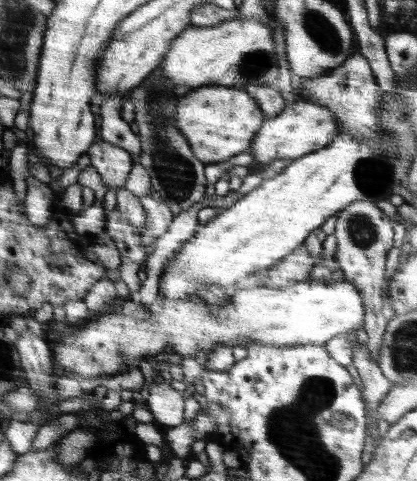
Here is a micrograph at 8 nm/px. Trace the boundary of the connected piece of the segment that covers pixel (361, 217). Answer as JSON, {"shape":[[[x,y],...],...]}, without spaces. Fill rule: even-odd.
{"shape":[[[372,199],[350,203],[345,210],[339,211],[336,226],[334,226],[334,235],[337,239],[336,261],[338,261],[345,278],[353,281],[364,297],[365,324],[363,329],[368,336],[366,348],[370,352],[370,358],[374,361],[378,360],[382,338],[389,323],[389,317],[382,316],[382,308],[384,308],[382,282],[386,280],[384,264],[386,264],[388,248],[392,248],[392,236],[394,236],[392,220],[376,206],[376,203]]]}

